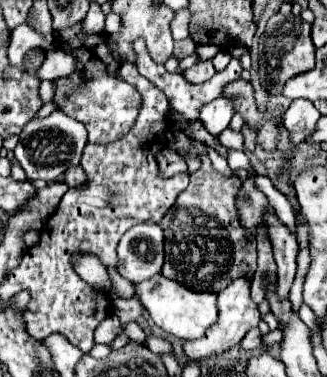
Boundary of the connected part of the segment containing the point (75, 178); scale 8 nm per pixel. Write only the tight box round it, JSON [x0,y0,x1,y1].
[64,168,86,188]

